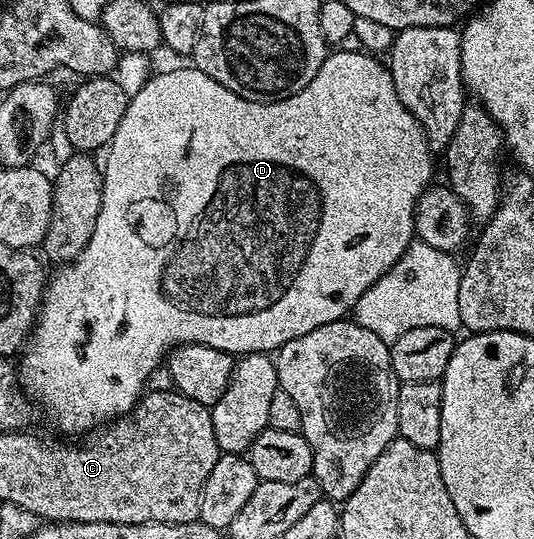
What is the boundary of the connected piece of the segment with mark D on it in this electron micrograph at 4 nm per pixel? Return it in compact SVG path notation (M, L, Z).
M344 50L333 51L326 57L318 70L318 74L314 74L314 78L310 78L310 82L306 82L306 86L302 86L302 90L298 90L298 94L294 94L285 100L272 100L268 104L264 104L260 100L247 100L238 94L234 94L234 90L226 90L226 86L222 86L222 82L214 82L214 78L210 78L210 74L202 74L202 70L198 70L194 66L172 68L169 72L157 71L148 77L148 81L144 83L142 90L138 90L138 94L130 97L126 114L114 134L112 143L107 145L106 153L108 152L108 157L102 160L104 189L102 190L102 210L98 214L98 226L94 226L94 234L90 234L90 242L86 242L82 254L78 254L76 260L72 263L57 267L53 276L51 273L44 290L44 300L40 304L40 314L36 318L30 339L22 349L22 355L19 357L21 360L18 360L20 387L29 397L35 398L37 401L40 399L45 404L44 412L56 423L58 431L69 432L72 435L69 437L76 438L79 437L76 436L79 432L92 434L101 426L107 425L117 418L127 416L136 407L141 396L145 395L146 387L144 388L144 383L151 378L152 371L159 364L161 367L165 363L168 353L181 344L205 344L206 346L214 346L214 350L222 350L229 354L247 354L250 352L272 354L286 342L290 342L294 338L302 338L306 334L310 334L310 330L318 330L318 326L326 326L335 320L345 319L355 309L358 298L362 298L362 294L366 294L366 290L370 286L374 286L374 282L378 282L378 278L382 278L382 274L386 274L386 270L390 270L390 266L394 266L394 262L398 262L398 258L402 258L402 254L414 240L416 230L414 214L416 213L418 198L434 180L434 177L432 177L434 150L429 146L418 118L414 118L414 114L410 114L410 110L406 110L406 106L402 106L402 98L398 98L398 94L394 90L392 74L387 67L381 61L379 64L376 61L379 59L375 55L363 50L355 50L356 52L340 51Z

